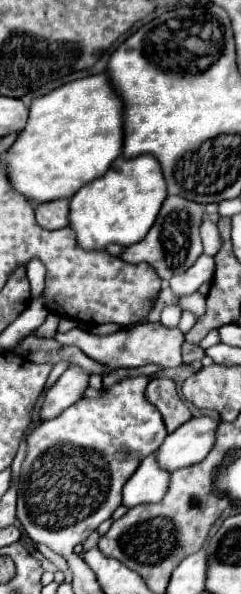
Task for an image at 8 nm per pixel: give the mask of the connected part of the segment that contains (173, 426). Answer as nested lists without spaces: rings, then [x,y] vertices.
[[[163,376],[151,378],[145,390],[145,398],[161,412],[167,432],[177,430],[181,424],[191,420],[189,408],[183,404],[183,400],[177,394],[175,382]]]

